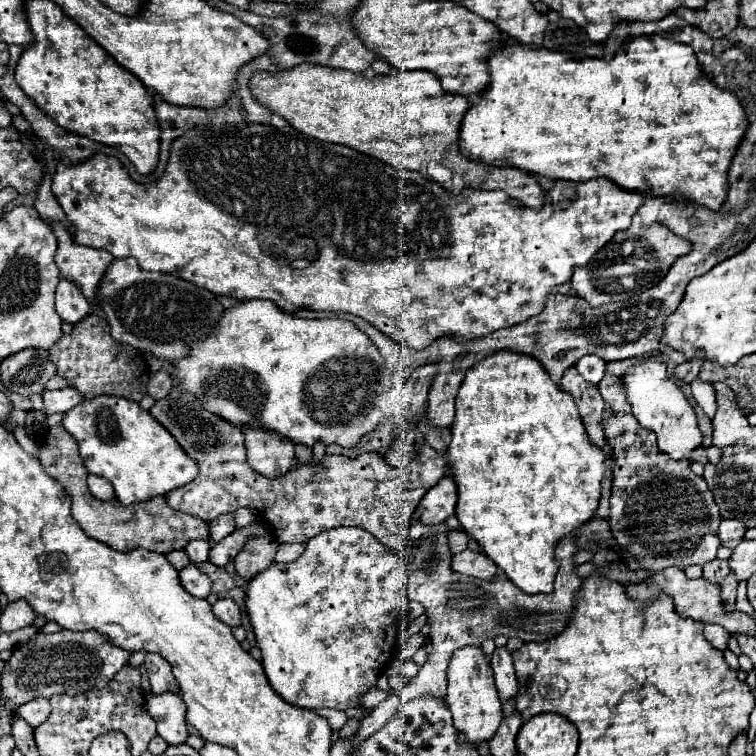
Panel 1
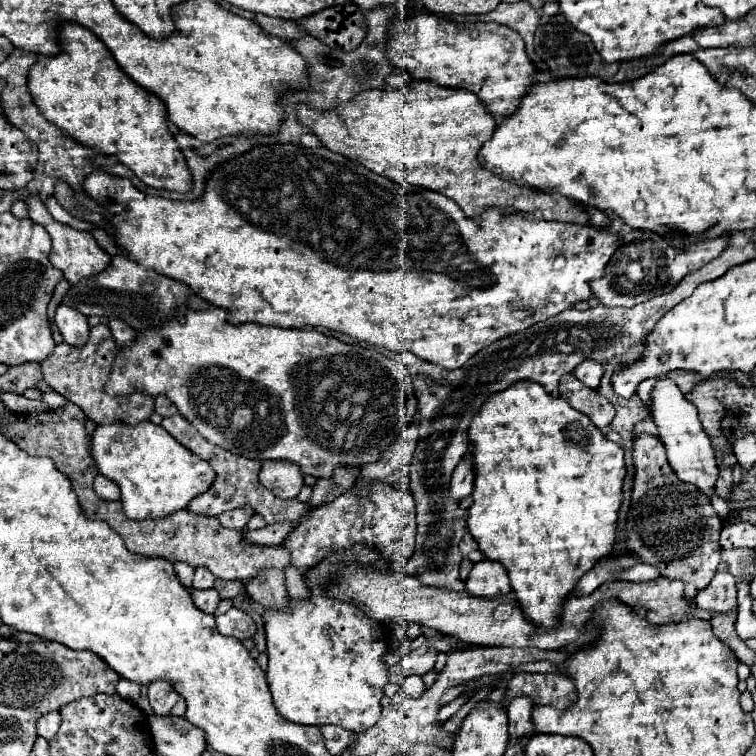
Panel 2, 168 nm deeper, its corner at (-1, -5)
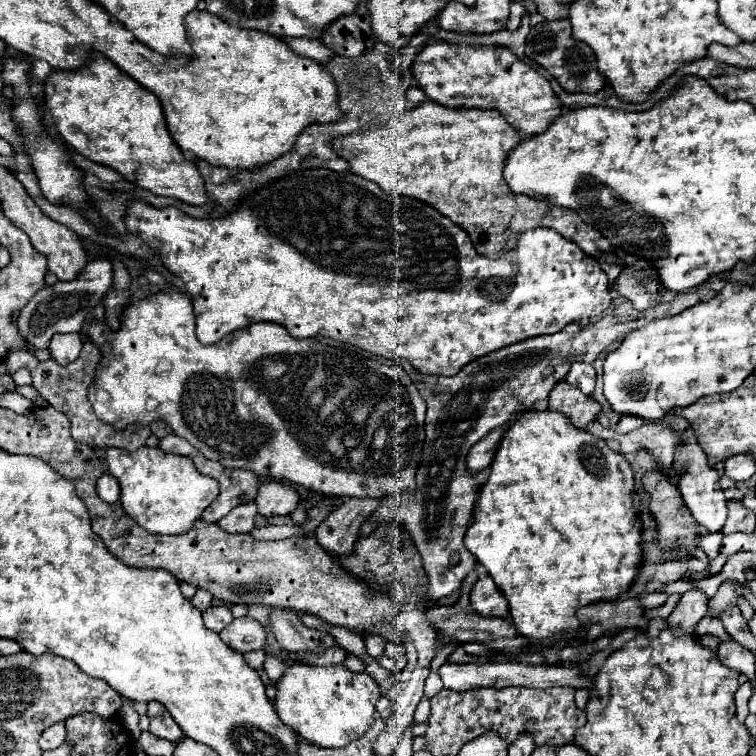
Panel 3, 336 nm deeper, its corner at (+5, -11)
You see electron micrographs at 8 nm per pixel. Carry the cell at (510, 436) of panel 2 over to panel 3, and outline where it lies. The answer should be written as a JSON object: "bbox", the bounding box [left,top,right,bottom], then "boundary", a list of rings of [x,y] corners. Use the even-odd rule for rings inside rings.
{"bbox":[464,411,644,639],"boundary":[[[524,411],[500,441],[490,477],[478,493],[464,545],[488,569],[496,587],[508,599],[510,617],[522,637],[542,639],[570,631],[572,637],[584,639],[588,631],[580,631],[576,611],[584,605],[616,601],[638,575],[644,559],[638,507],[634,473],[624,455],[608,449],[604,439],[574,427],[560,413]]]}

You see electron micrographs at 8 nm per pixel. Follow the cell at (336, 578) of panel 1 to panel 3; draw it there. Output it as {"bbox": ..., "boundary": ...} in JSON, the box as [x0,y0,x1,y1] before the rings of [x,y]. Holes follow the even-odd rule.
{"bbox":[274,661,378,749],"boundary":[[[290,661],[286,675],[278,681],[274,707],[282,723],[292,727],[302,739],[316,747],[334,749],[348,745],[368,731],[378,697],[378,683],[368,673],[352,673],[342,665],[312,667]]]}

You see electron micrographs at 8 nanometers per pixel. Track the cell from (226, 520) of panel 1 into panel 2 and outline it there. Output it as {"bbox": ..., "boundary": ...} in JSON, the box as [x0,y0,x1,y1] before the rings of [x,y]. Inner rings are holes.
{"bbox":[218,507,254,529],"boundary":[[[242,507],[242,509],[232,509],[232,511],[218,515],[218,521],[228,529],[244,529],[252,515],[254,511],[250,507]]]}

